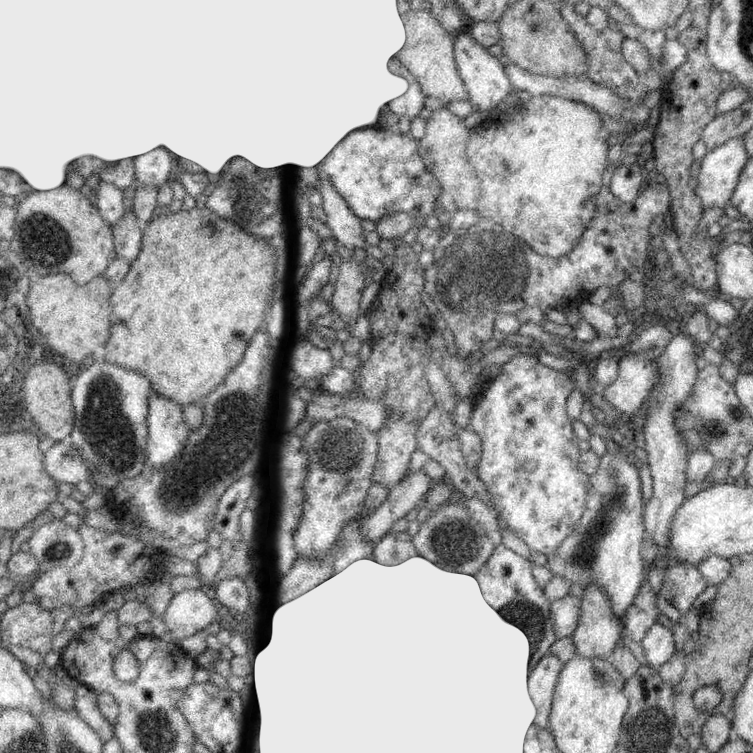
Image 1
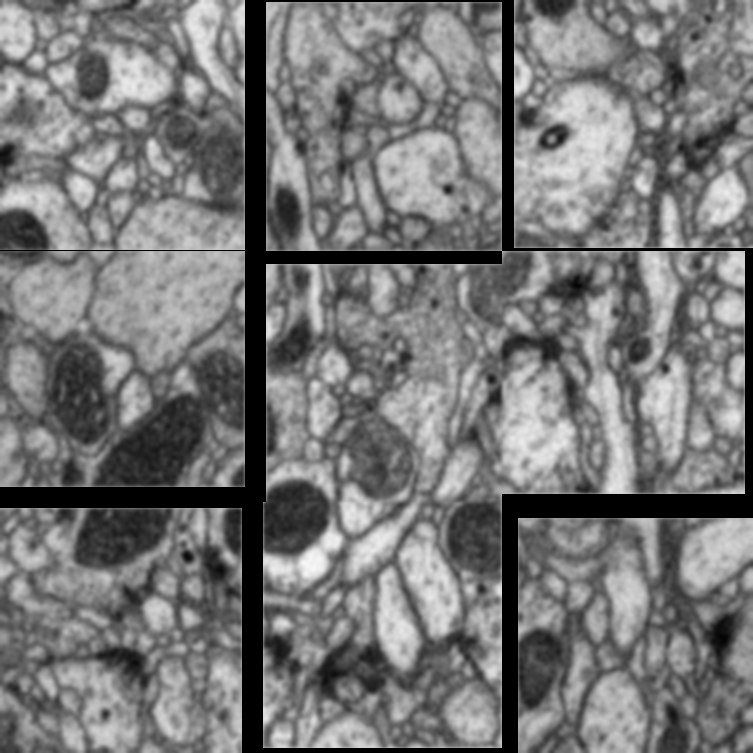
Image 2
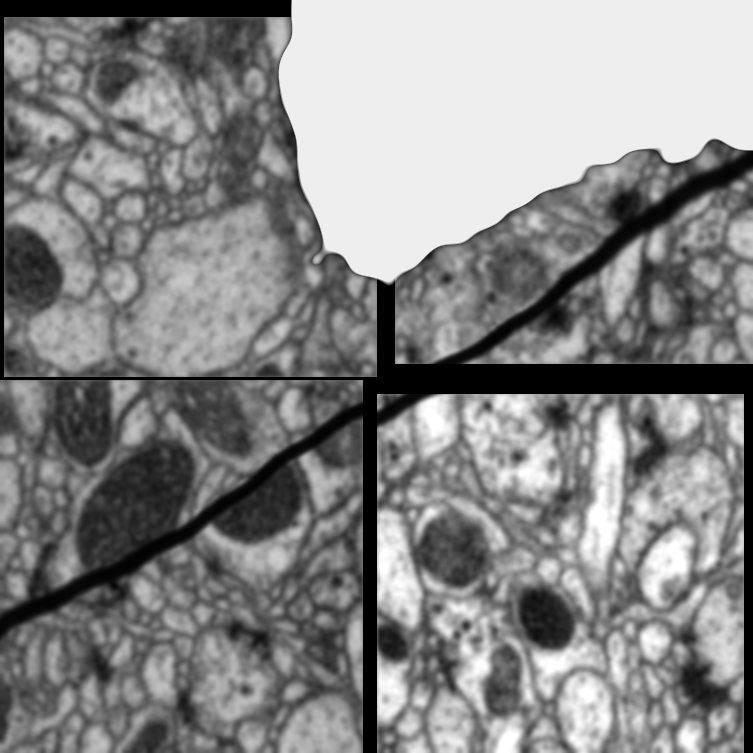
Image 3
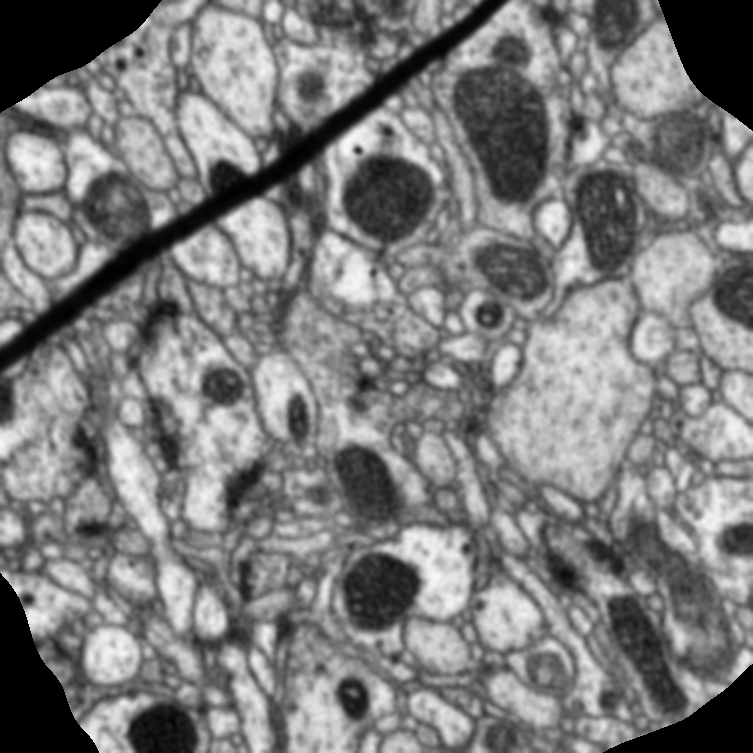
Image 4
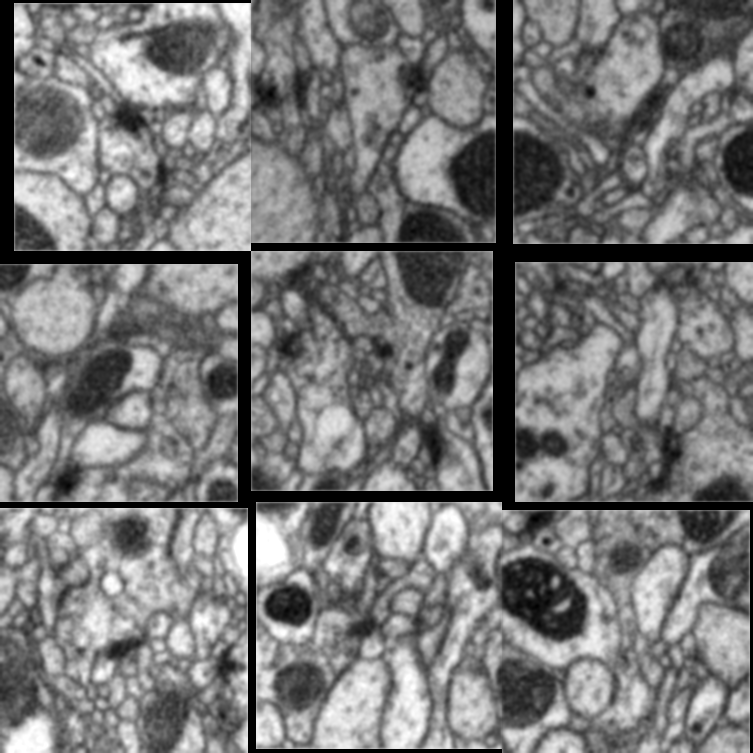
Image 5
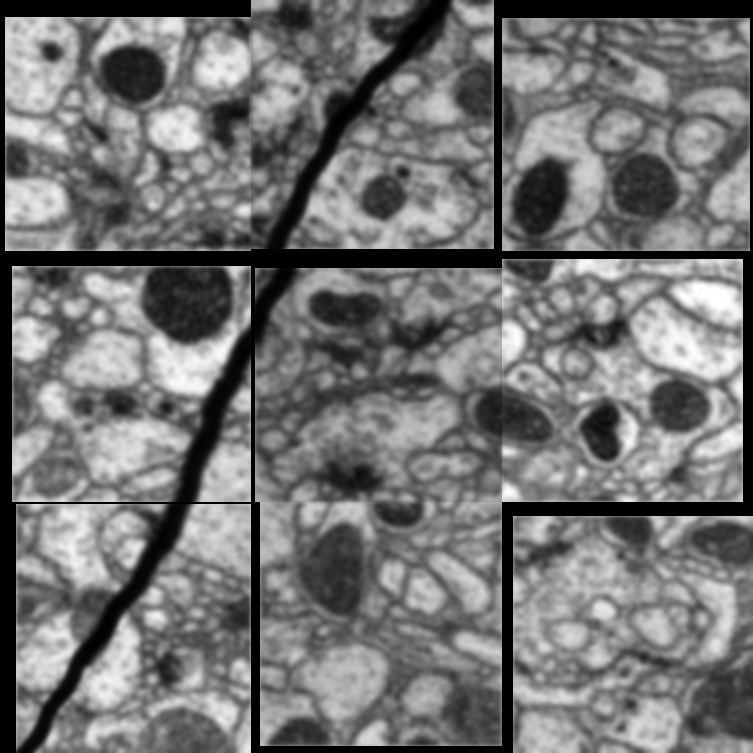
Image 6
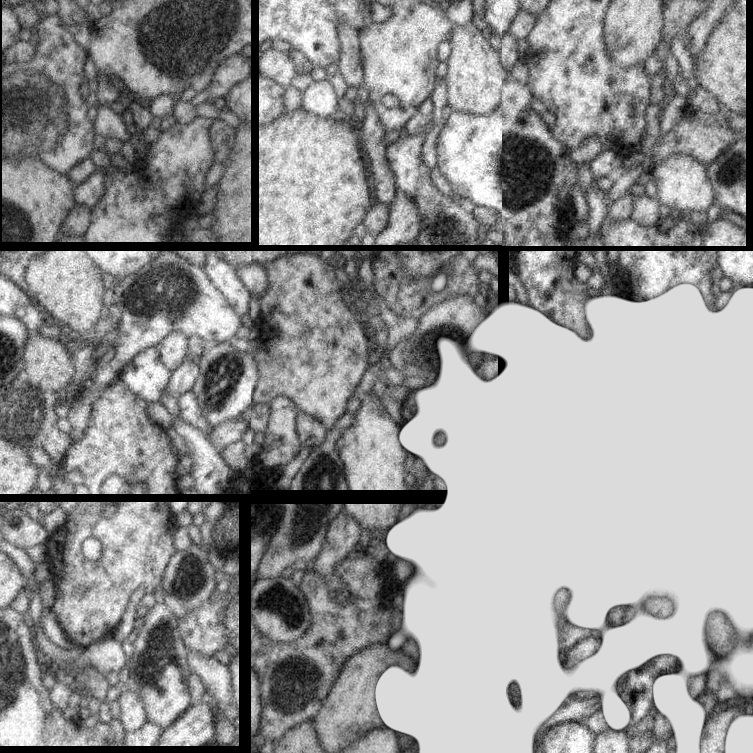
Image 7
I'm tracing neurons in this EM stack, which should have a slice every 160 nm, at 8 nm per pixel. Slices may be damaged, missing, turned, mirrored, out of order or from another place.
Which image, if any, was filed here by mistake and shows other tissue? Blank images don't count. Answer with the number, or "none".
none

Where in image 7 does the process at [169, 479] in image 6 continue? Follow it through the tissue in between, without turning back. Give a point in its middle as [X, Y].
[350, 66]

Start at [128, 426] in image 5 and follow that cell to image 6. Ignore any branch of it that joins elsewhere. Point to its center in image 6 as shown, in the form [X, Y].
[425, 592]

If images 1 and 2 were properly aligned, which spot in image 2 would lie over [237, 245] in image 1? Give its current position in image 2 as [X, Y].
[212, 241]

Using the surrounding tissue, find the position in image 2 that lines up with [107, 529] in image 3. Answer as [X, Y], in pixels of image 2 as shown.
[101, 515]

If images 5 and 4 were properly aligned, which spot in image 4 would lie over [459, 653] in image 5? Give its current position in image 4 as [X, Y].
[185, 200]

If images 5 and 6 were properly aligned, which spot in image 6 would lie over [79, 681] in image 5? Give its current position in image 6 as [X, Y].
[726, 629]

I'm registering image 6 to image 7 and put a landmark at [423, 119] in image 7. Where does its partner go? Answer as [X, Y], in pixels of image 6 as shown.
[156, 407]

